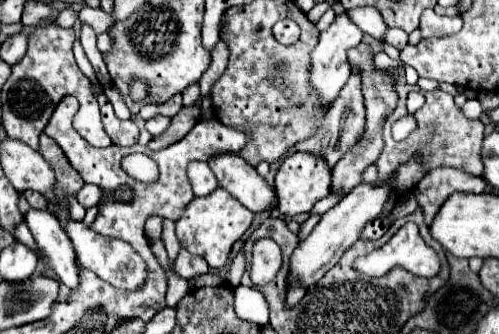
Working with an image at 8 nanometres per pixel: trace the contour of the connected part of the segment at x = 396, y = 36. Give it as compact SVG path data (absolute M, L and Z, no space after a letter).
M390 28L384 38L386 38L388 44L396 46L398 50L402 50L402 48L408 44L408 34L406 34L402 28Z

